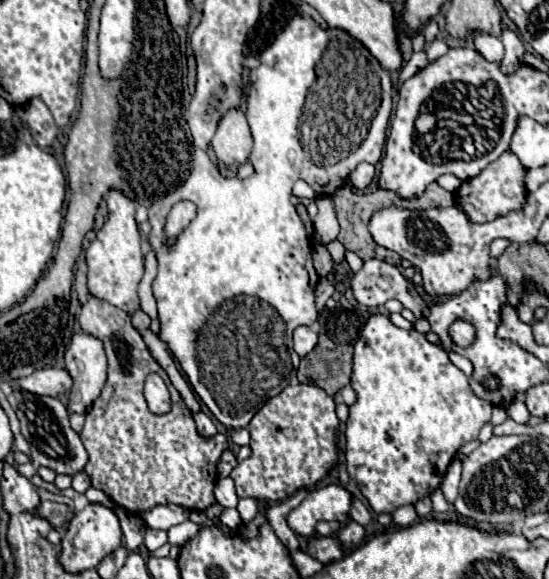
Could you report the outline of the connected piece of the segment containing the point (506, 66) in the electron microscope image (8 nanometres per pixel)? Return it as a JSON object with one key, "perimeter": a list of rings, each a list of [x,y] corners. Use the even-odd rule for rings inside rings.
{"perimeter":[[[504,28],[500,40],[504,42],[504,48],[506,48],[506,54],[500,62],[500,70],[502,72],[516,72],[516,68],[522,68],[526,66],[524,62],[524,54],[526,54],[526,48],[522,44],[522,40],[508,28]]]}

